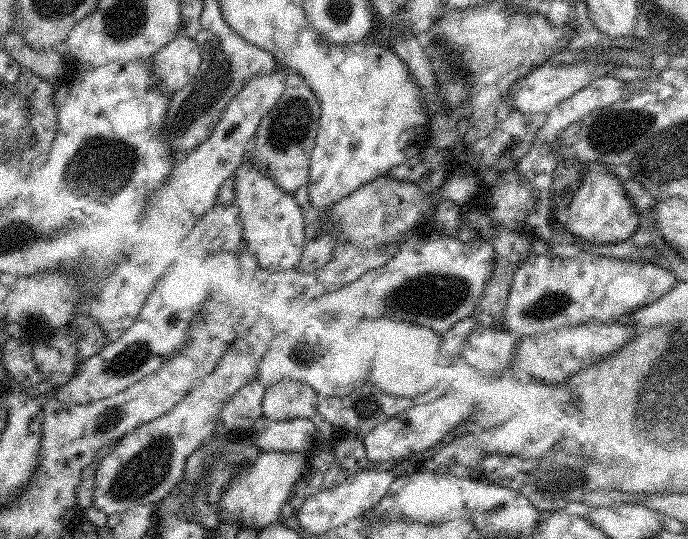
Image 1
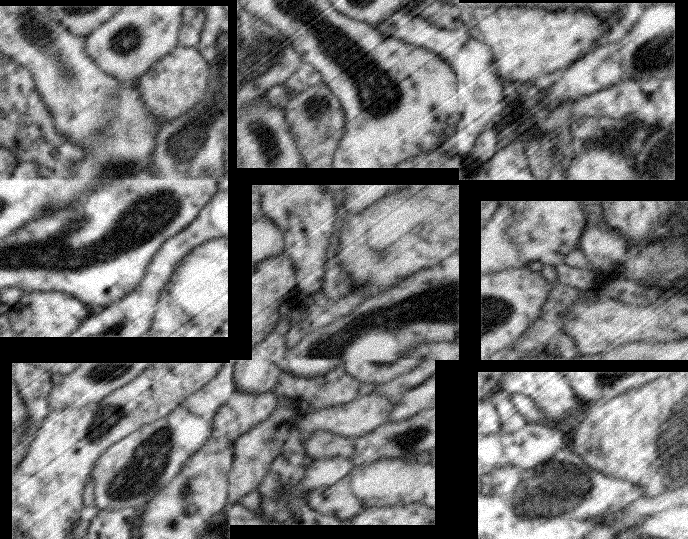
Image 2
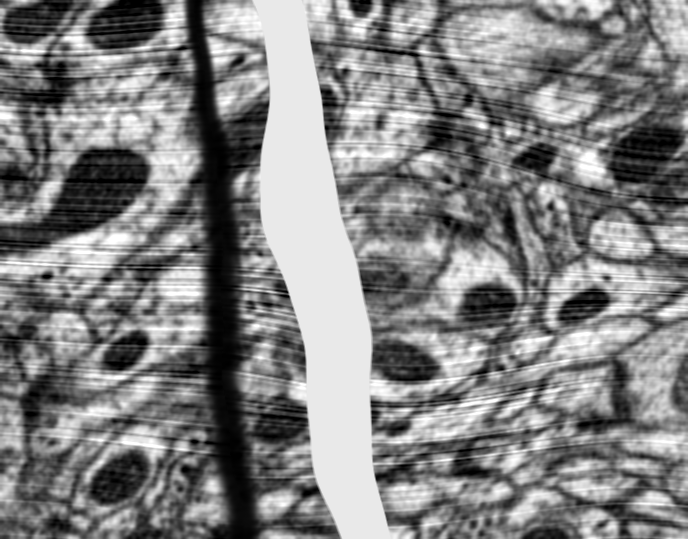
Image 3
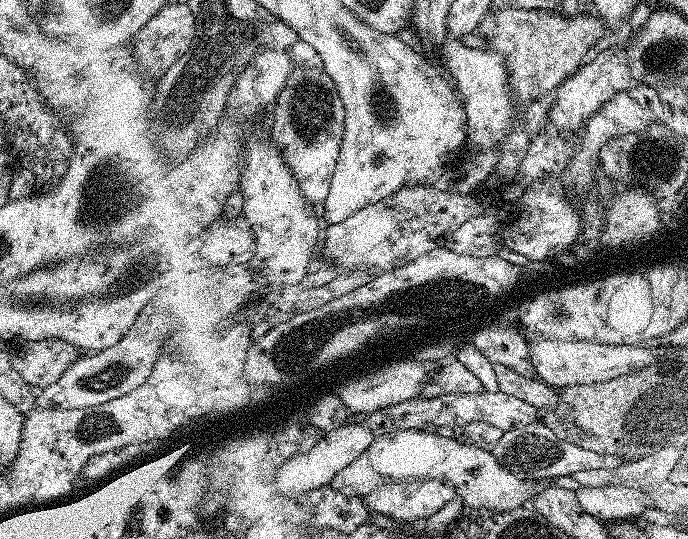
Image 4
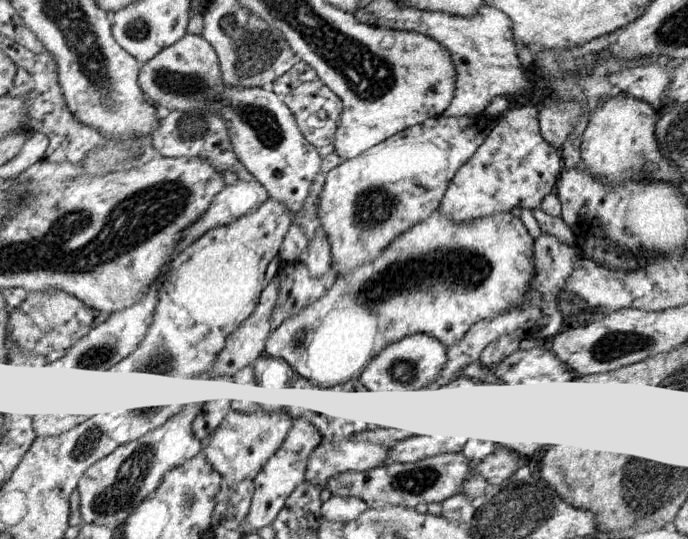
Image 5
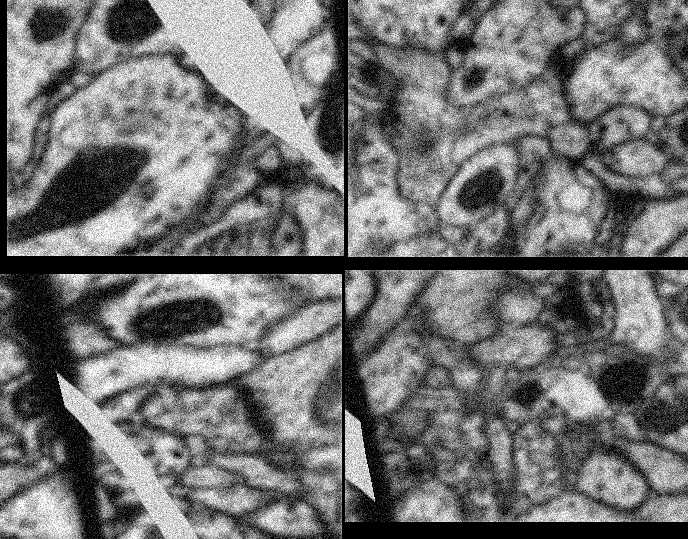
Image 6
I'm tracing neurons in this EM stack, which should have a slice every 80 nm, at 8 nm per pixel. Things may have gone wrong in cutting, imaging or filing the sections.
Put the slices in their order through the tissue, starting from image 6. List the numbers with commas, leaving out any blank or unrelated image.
6, 3, 1, 4, 2, 5

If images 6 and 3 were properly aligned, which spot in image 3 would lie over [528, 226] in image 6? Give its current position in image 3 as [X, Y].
[167, 515]

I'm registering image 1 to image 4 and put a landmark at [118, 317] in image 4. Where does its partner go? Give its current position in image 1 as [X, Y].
[136, 298]

